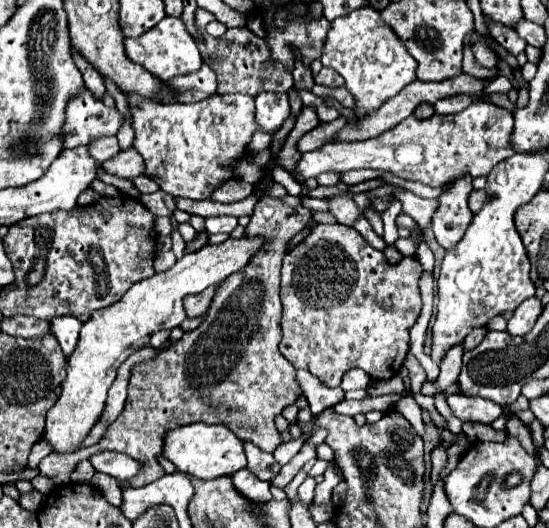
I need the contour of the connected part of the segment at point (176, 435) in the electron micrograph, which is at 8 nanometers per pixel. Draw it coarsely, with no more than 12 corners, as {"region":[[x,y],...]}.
{"region":[[226,426],[170,430],[164,456],[194,478],[246,468]]}

